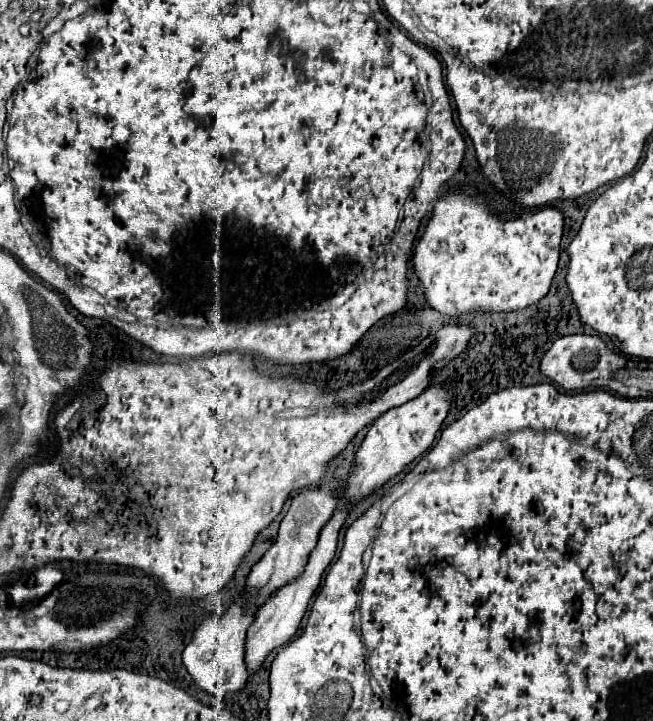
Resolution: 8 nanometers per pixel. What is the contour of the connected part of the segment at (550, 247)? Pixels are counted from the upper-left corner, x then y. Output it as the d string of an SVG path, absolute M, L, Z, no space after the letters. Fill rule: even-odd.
M473 188L449 190L435 204L433 218L413 250L413 268L429 304L445 316L459 316L471 310L521 310L539 302L549 292L559 262L561 234L563 216L555 208L523 212L517 218L499 218L479 196L475 196Z

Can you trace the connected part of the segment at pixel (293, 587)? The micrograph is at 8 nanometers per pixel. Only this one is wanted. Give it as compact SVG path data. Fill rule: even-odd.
M343 508L335 510L333 516L327 520L327 524L321 528L319 532L319 540L317 540L317 546L315 550L309 554L307 558L307 564L305 564L305 570L301 576L297 576L295 580L291 580L289 584L281 586L275 594L271 594L263 606L257 610L257 620L255 624L249 628L247 632L247 650L245 650L245 660L247 660L247 668L249 672L257 672L265 660L265 656L273 650L273 648L279 648L283 644L287 644L291 640L291 636L297 632L299 624L301 624L301 618L309 606L309 600L313 596L313 592L317 590L319 582L321 582L321 576L325 572L325 568L331 564L333 556L335 556L335 548L337 548L337 536L339 536L339 530L343 526L347 518L347 512Z

